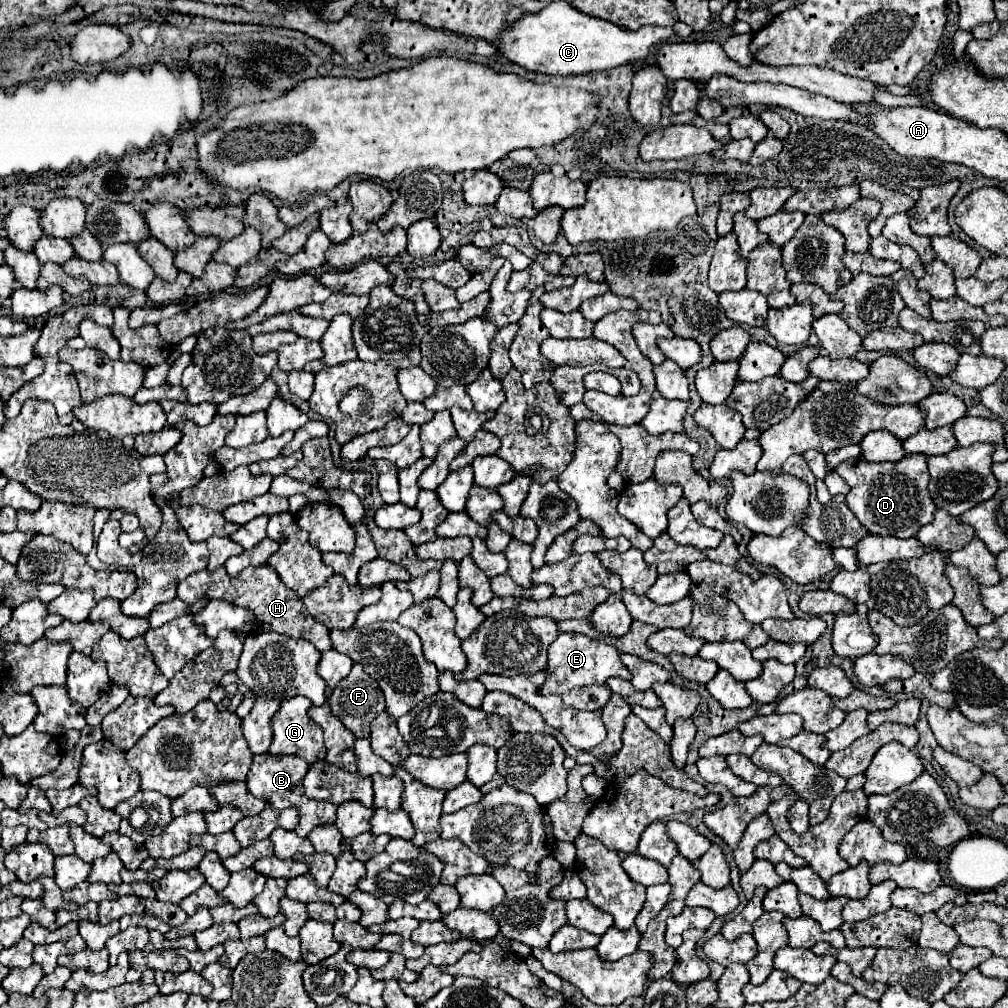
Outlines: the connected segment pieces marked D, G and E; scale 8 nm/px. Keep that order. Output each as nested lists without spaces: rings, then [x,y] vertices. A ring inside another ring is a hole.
[[[906,454],[900,462],[876,464],[864,462],[862,458],[850,458],[836,466],[836,474],[850,484],[846,504],[870,534],[912,538],[934,518],[936,506],[928,494],[930,474],[924,454]]]
[[[304,696],[288,698],[282,702],[272,722],[274,740],[270,746],[270,754],[294,754],[304,758],[308,764],[314,764],[326,756],[322,730],[308,716],[310,706],[312,702],[308,702],[308,698]]]
[[[574,632],[560,634],[558,640],[552,642],[552,646],[548,648],[548,668],[546,668],[546,672],[550,676],[542,686],[542,694],[560,694],[560,696],[568,690],[572,690],[574,686],[604,684],[612,676],[632,680],[630,670],[622,664],[620,652],[614,646],[604,644],[604,642],[594,640],[590,636],[584,636],[584,634],[574,634]]]

